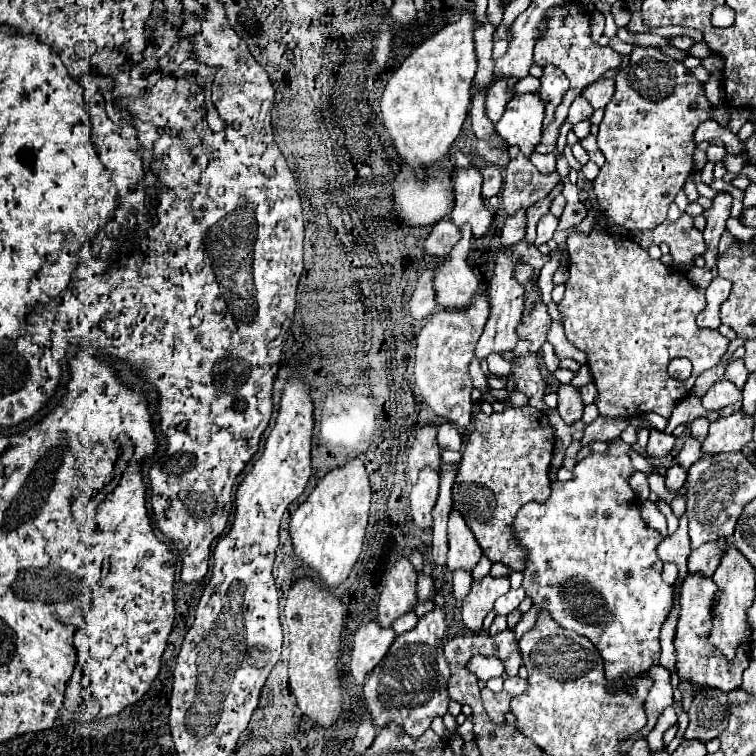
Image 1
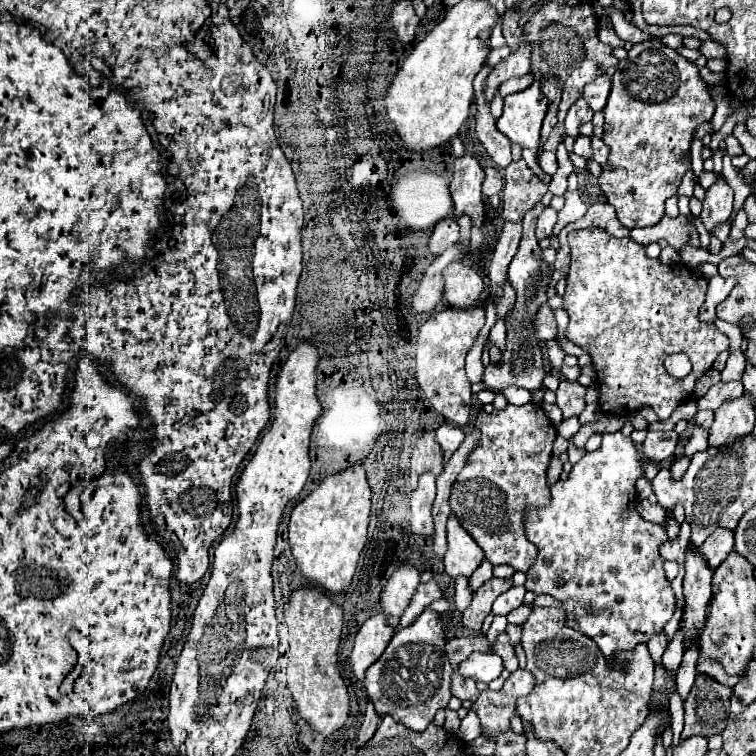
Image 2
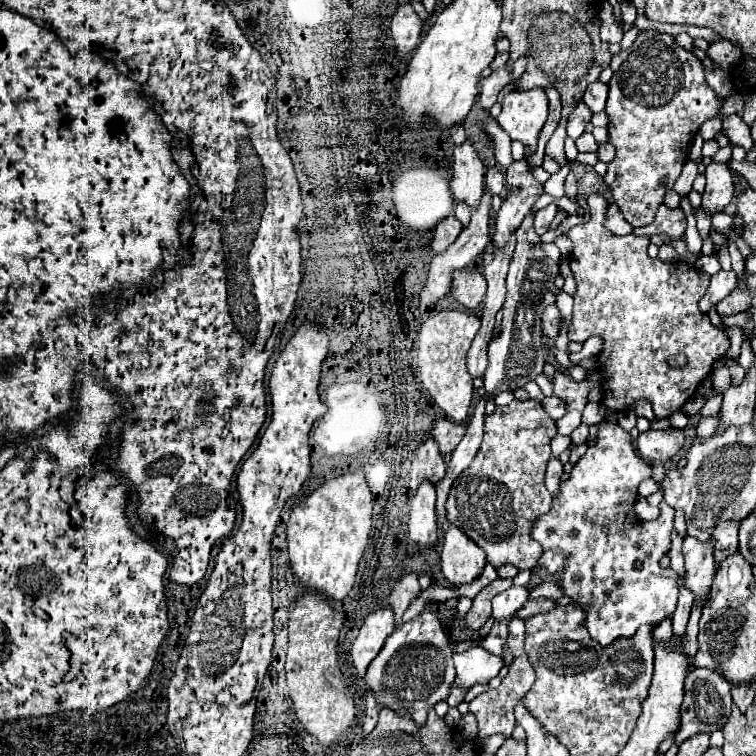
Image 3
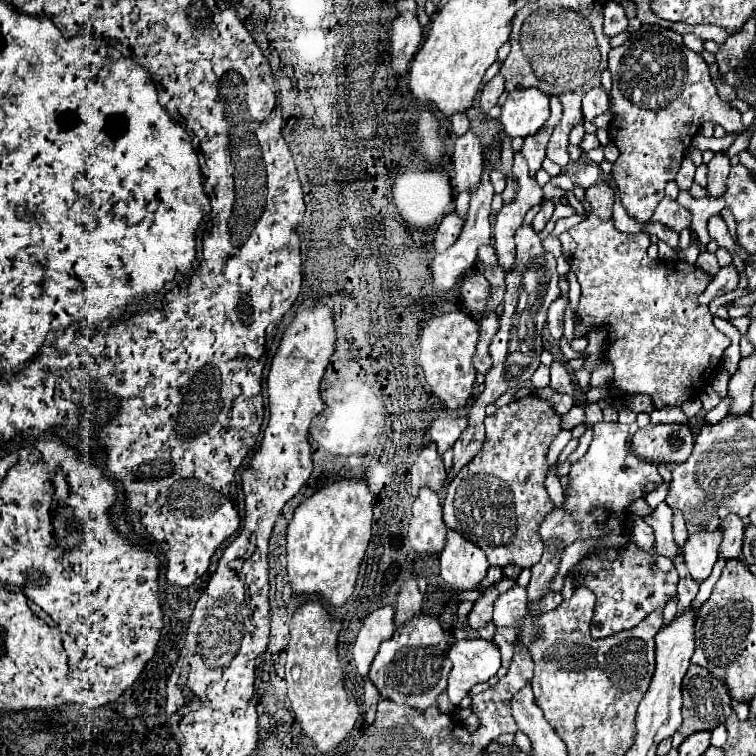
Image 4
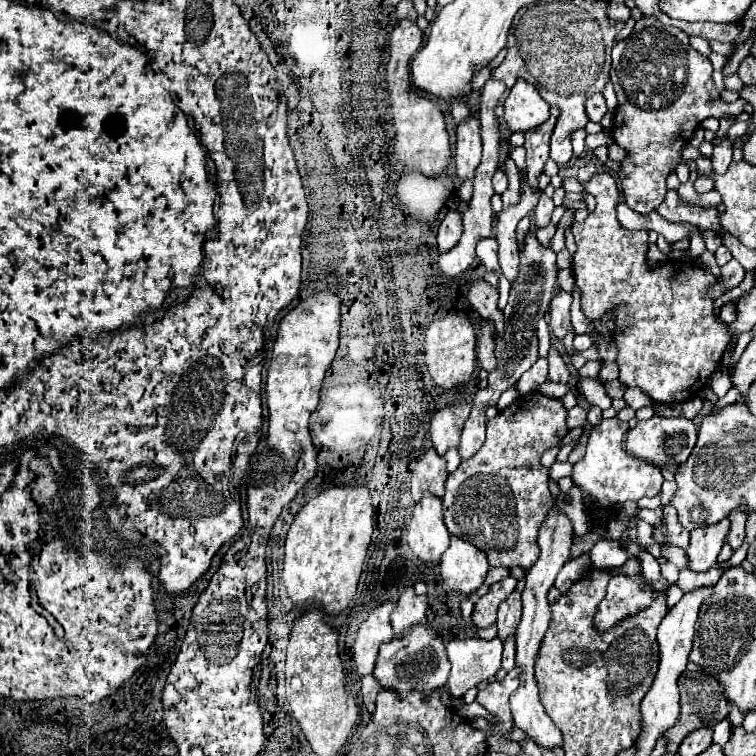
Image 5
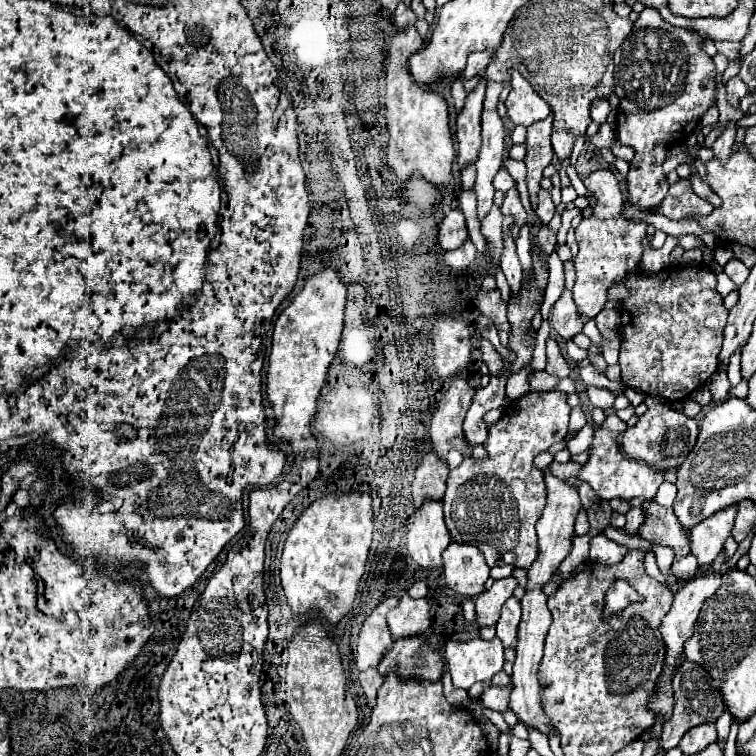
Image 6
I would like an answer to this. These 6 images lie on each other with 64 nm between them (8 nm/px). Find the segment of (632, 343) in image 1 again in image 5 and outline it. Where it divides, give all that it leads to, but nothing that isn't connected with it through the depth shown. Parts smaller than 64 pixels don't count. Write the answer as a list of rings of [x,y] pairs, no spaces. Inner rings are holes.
[[[598,174],[590,182],[584,184],[584,190],[596,198],[594,212],[588,214],[584,222],[572,224],[572,234],[576,240],[576,254],[572,262],[576,286],[582,292],[582,312],[588,320],[602,318],[608,312],[614,312],[614,344],[618,350],[618,380],[626,388],[640,388],[654,402],[674,404],[694,398],[700,390],[708,386],[710,374],[719,367],[722,354],[728,346],[728,332],[722,322],[714,318],[714,302],[704,300],[704,292],[708,286],[716,282],[716,278],[706,272],[696,262],[664,262],[656,268],[648,264],[648,232],[626,230],[616,220],[616,204],[618,204],[618,188],[616,180],[610,174]]]

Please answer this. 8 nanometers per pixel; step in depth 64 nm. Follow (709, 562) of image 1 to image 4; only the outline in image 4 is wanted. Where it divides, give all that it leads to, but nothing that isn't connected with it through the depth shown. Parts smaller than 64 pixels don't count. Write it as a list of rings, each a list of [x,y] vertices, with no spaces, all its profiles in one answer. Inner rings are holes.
[[[728,514],[722,522],[722,544],[720,544],[720,556],[722,558],[736,558],[742,552],[742,532],[744,522],[736,514]]]

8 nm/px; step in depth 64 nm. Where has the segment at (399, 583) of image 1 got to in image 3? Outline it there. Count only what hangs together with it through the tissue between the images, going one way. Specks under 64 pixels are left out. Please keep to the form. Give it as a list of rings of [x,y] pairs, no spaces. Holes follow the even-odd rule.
[[[416,572],[402,574],[400,580],[394,584],[390,598],[388,598],[388,606],[392,608],[396,622],[400,622],[402,614],[406,612],[410,602],[418,596],[418,592],[420,592],[420,586],[418,586],[418,574]]]

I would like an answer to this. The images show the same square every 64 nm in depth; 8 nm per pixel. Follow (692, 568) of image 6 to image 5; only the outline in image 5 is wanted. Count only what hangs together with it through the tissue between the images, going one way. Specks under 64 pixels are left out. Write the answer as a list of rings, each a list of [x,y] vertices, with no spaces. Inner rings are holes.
[[[662,544],[662,556],[664,556],[669,562],[676,564],[679,569],[687,568],[688,566],[686,552],[683,549],[676,548],[676,546]]]

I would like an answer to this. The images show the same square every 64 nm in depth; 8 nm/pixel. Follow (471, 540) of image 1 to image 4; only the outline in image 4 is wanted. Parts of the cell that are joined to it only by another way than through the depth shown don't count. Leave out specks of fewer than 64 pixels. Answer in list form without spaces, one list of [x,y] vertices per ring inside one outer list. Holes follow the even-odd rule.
[[[448,530],[446,546],[440,554],[440,576],[454,590],[474,590],[486,576],[488,560],[484,550],[474,546],[462,534]]]

